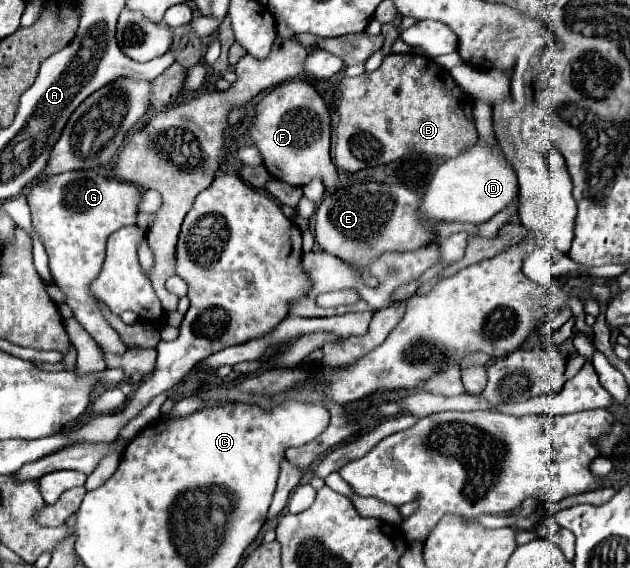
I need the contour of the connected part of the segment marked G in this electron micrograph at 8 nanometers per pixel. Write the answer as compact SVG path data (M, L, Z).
M74 170L34 184L26 198L32 210L32 226L38 230L50 258L52 278L66 294L66 304L72 308L74 318L102 348L116 354L126 352L126 346L122 344L116 330L110 328L110 324L100 314L96 298L90 296L88 284L102 268L106 238L122 226L136 224L140 190L134 184L106 178L94 170Z

